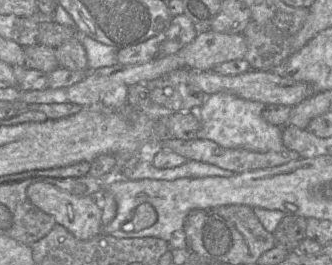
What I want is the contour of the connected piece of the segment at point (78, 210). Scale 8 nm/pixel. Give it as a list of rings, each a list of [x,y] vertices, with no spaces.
[[[44,182],[31,184],[27,196],[33,205],[51,215],[56,224],[66,228],[78,240],[89,240],[101,233],[99,196],[77,197]]]

